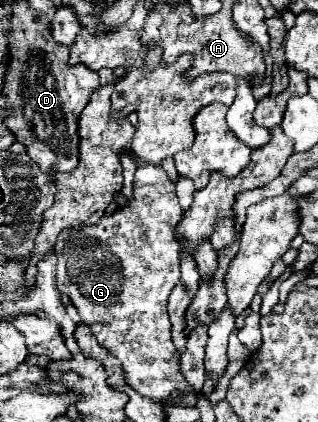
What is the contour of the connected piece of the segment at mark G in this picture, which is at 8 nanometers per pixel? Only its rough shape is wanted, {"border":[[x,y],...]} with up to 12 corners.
{"border":[[138,166],[130,206],[60,232],[58,290],[130,386],[194,394],[166,312],[176,188]]}

